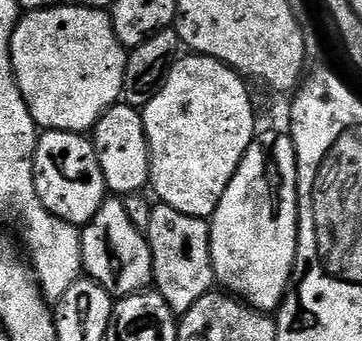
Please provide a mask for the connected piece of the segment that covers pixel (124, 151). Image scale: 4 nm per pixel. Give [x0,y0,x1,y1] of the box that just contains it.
[92,102,150,197]

